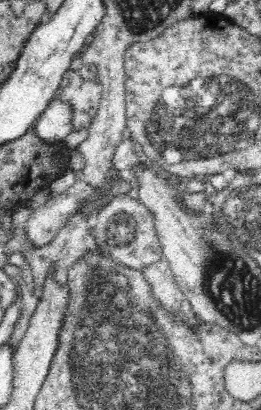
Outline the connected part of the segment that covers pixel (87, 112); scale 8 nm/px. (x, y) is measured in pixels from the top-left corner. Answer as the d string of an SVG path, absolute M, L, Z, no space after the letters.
M71 69L64 73L56 95L72 105L73 128L88 128L99 105L100 83L91 81L89 78L84 79L77 73L77 71Z

